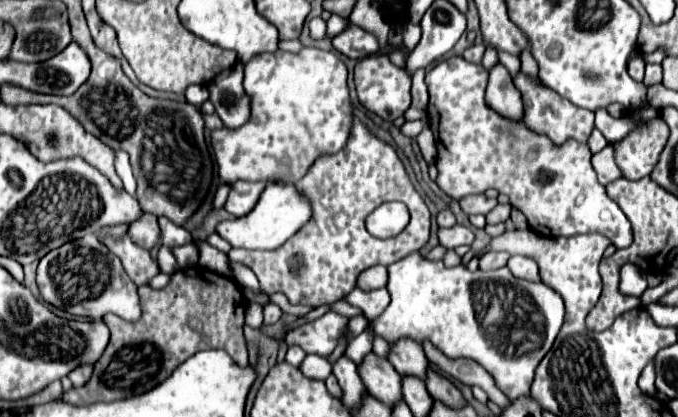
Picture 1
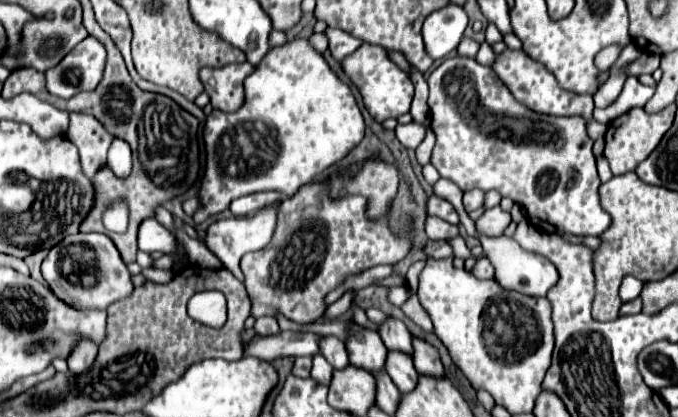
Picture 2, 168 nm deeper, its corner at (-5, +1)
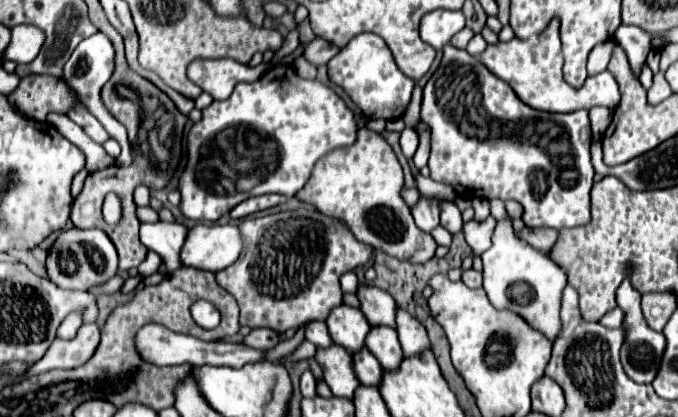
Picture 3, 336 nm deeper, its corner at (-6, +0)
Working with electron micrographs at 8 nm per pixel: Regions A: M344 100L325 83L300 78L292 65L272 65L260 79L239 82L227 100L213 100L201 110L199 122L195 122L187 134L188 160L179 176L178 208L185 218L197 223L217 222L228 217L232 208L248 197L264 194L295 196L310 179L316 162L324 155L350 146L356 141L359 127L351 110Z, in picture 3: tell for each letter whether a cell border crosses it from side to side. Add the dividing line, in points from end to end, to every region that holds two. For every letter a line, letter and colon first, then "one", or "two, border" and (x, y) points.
A: one

